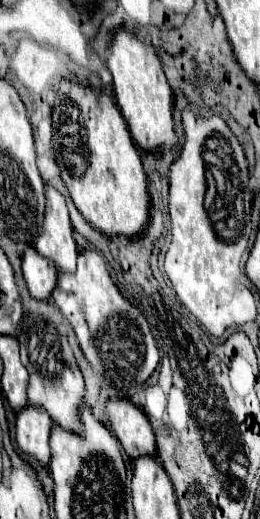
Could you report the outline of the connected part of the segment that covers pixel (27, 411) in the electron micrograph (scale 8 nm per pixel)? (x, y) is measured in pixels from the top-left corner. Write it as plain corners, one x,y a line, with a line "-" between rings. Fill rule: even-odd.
27,404
17,412
17,444
23,452
35,456
43,466
49,464
49,432
53,420
45,410

